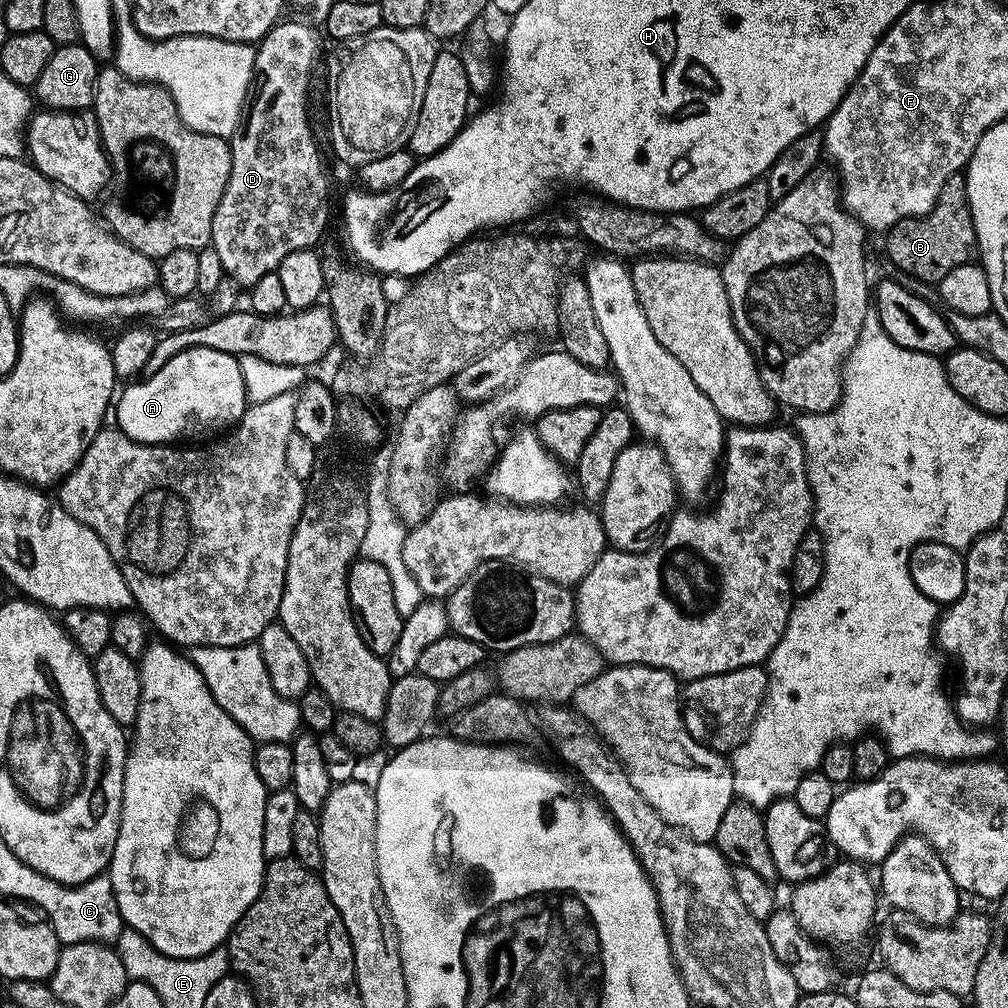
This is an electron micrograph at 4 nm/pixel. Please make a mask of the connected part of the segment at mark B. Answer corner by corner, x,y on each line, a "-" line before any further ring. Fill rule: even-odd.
963,175
951,176
942,186
942,194
938,202
925,214
925,216
912,216
909,220
899,220
893,228
886,233
888,239
888,260
900,272
905,272
905,277
921,280
929,286
939,285
950,270
963,264
971,264
977,259
976,231
974,230
974,218
968,205
968,181

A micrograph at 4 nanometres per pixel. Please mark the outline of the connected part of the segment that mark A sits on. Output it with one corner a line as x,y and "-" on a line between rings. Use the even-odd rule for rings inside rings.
210,348
187,349
170,358
153,376
125,388
114,404
115,423
143,444
172,444
183,441
183,436
208,438
223,433
239,422
250,403
239,359

